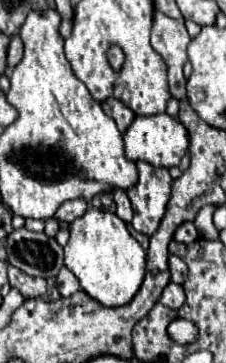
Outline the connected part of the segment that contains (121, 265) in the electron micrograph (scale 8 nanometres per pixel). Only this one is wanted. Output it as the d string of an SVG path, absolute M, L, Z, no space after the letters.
M88 208L84 216L70 224L70 240L64 248L66 268L78 278L80 288L106 308L128 304L142 286L146 272L146 252L130 236L126 222L108 210Z

